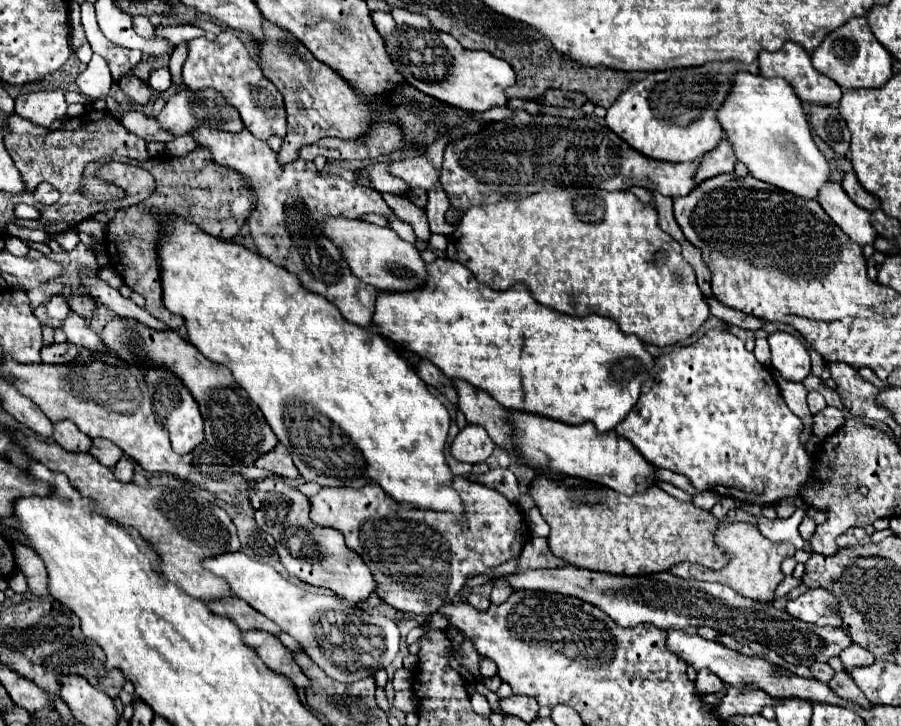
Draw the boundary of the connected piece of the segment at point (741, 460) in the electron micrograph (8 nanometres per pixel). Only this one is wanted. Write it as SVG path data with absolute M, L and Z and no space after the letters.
M714 329L714 331L708 331L704 337L700 337L694 345L674 347L670 353L664 353L662 357L658 357L654 361L654 377L648 383L644 383L636 407L626 415L626 419L620 423L620 427L616 427L616 433L620 437L628 439L656 467L686 475L698 491L704 491L704 489L714 491L718 495L732 497L732 499L738 499L742 503L750 503L750 505L772 505L772 503L780 503L786 497L798 497L800 495L800 483L804 483L804 479L808 479L808 475L812 475L812 459L800 441L802 429L804 429L802 421L788 409L788 405L782 399L782 393L780 393L774 377L770 375L770 371L756 361L754 353L746 351L744 343L736 335Z

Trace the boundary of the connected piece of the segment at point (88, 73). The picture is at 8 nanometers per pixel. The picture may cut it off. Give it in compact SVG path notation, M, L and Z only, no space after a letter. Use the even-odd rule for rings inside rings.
M92 55L92 61L88 63L86 71L78 75L76 79L80 93L88 95L90 99L102 99L108 95L110 87L112 87L112 75L108 69L108 63L104 57L100 55Z

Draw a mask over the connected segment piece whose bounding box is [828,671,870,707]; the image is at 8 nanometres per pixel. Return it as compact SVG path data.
M840 671L834 675L834 679L830 679L830 689L840 695L842 699L846 701L852 701L852 703L860 703L862 707L870 707L868 699L864 699L864 695L860 695L860 689L856 687L856 683L850 679L850 675L846 675L846 671Z

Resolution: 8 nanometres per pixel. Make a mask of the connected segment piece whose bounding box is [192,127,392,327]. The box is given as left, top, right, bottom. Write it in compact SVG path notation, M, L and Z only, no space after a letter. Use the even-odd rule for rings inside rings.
M196 127L192 135L198 145L212 149L212 157L216 163L236 169L252 185L258 203L248 223L252 239L256 243L256 251L272 263L298 275L306 289L324 295L338 307L346 321L360 327L370 327L378 291L376 287L368 287L352 275L340 249L324 237L322 219L326 215L360 219L366 213L376 213L388 219L392 215L392 209L386 205L382 195L370 187L354 187L338 175L322 177L312 161L298 159L282 167L270 145L256 139L248 129L244 129L242 133L228 133L212 127Z

